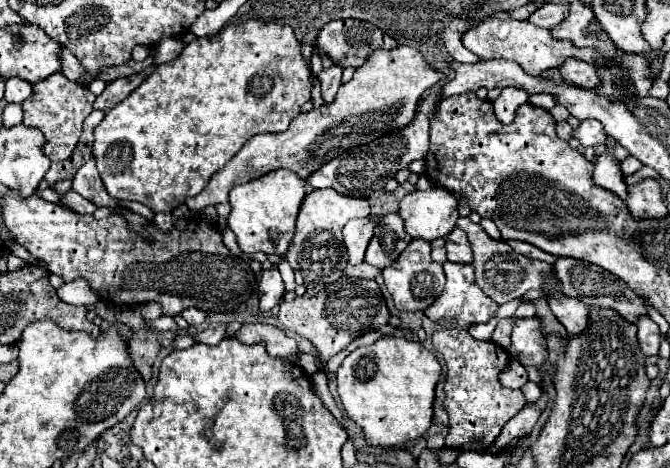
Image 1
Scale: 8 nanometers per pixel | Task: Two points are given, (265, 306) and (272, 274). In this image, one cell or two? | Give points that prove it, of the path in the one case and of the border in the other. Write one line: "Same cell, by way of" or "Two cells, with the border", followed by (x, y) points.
Same cell, by way of (268, 299)

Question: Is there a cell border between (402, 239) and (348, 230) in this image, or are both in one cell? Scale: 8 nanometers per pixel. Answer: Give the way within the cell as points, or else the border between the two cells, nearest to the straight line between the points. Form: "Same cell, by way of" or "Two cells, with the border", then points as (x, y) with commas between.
Two cells, with the border (364, 261), (369, 241), (371, 241), (374, 235), (375, 222)

